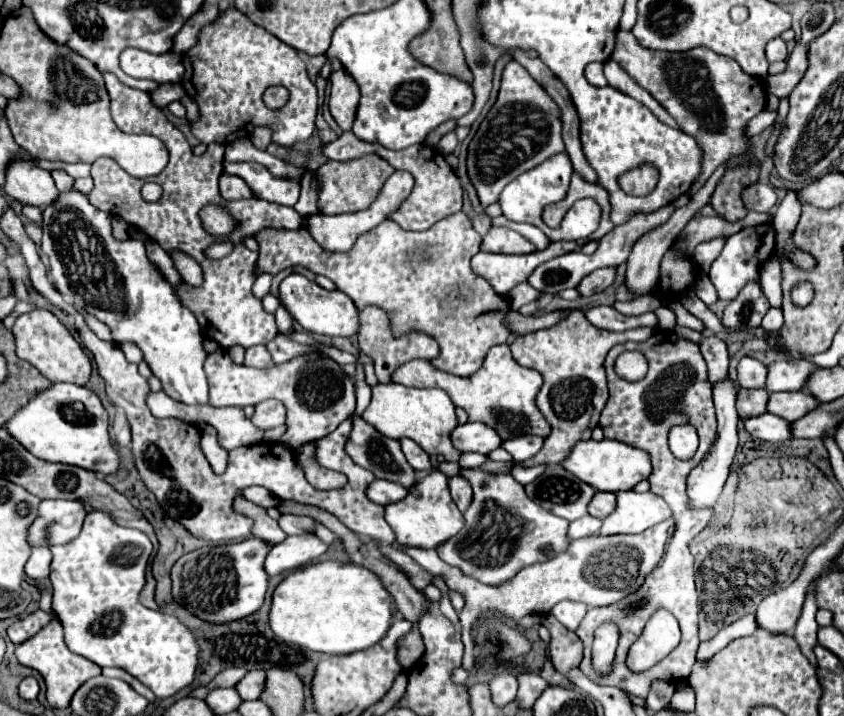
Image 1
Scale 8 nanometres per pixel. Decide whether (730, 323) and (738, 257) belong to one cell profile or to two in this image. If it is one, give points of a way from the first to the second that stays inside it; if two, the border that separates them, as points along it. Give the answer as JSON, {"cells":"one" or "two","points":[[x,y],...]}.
{"cells":"two","points":[[729,302],[739,295],[741,289],[747,283],[751,283],[751,281],[759,282]]}

